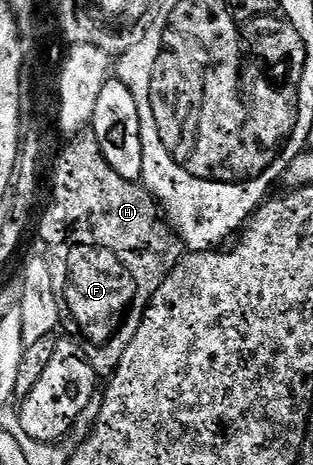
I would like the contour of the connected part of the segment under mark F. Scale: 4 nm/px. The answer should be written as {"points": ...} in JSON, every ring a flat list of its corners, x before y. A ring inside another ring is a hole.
{"points":[[84,249,76,254,80,255,74,257,72,255,70,259,70,270,66,275,68,284,64,287,64,295,62,291,67,314,68,311,72,314,73,321,80,326,81,333,94,343,92,345,108,343,114,337,116,330,124,324,124,316,128,314,132,302,136,300,136,282,130,269,126,269,124,263,103,249]]}

